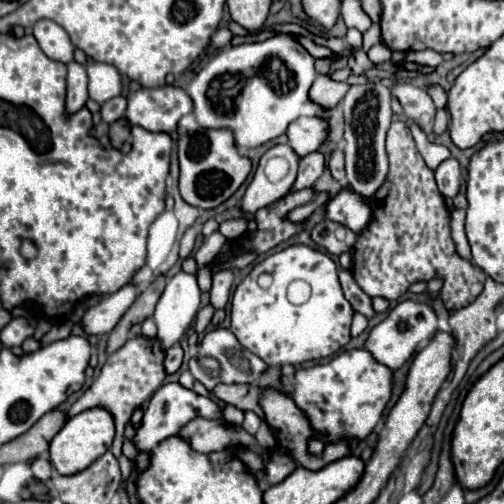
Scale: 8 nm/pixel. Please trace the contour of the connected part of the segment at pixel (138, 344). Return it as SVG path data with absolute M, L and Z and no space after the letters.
M130 337L124 347L120 347L116 353L108 357L104 367L100 369L100 375L94 379L94 383L82 393L82 397L68 409L68 417L74 417L90 407L104 407L112 417L118 431L118 445L110 447L110 451L118 457L122 455L122 439L124 439L124 425L130 419L134 407L144 405L152 393L162 385L166 373L162 367L162 349L158 345L154 347L154 339L144 337Z

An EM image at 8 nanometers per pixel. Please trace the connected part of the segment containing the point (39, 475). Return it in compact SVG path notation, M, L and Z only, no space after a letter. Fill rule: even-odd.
M38 457L38 459L32 463L32 473L34 473L34 477L36 477L38 481L46 483L46 481L50 479L50 475L52 475L52 465L50 465L50 461L48 461L46 457Z

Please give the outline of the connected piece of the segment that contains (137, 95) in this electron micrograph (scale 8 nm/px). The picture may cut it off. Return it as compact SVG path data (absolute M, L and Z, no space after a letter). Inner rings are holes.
M166 85L160 89L138 89L128 95L126 119L130 125L140 125L146 131L170 133L180 117L192 111L192 99L180 87Z

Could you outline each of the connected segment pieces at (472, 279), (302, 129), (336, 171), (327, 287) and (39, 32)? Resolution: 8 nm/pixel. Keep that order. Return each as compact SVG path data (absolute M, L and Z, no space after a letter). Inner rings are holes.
M392 121L386 137L386 153L390 159L388 177L370 201L372 219L358 235L352 253L352 275L356 283L370 297L396 301L416 281L442 279L444 307L448 311L470 305L482 293L486 275L478 265L456 253L450 237L450 211L446 199L436 187L434 171L428 169L420 157L406 121Z
M300 117L288 125L288 145L294 149L294 153L302 159L308 153L314 153L322 141L326 139L328 123L318 117Z
M340 147L332 153L332 157L328 161L328 169L330 169L330 173L332 173L332 177L336 181L344 183L344 155L342 155L342 149Z
M292 245L284 251L268 255L256 263L242 279L232 297L232 333L236 339L258 355L268 365L300 365L310 359L322 359L336 353L350 339L350 321L354 309L344 299L336 263L318 249ZM294 279L308 281L312 295L304 305L292 305L286 299L286 289Z
M50 19L36 21L32 35L36 37L40 49L50 59L60 61L60 63L70 63L74 59L74 45L72 45L68 33L54 21L50 21Z

